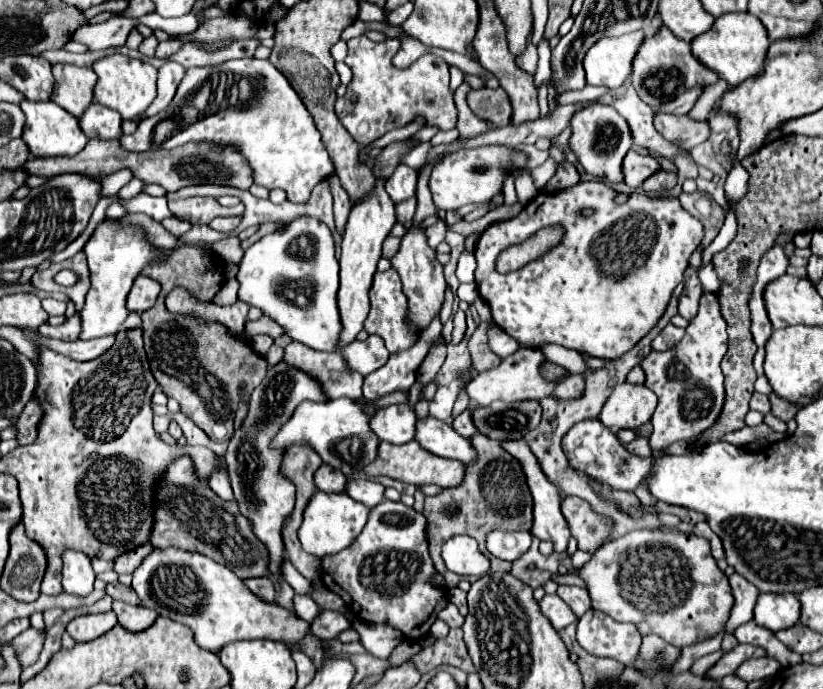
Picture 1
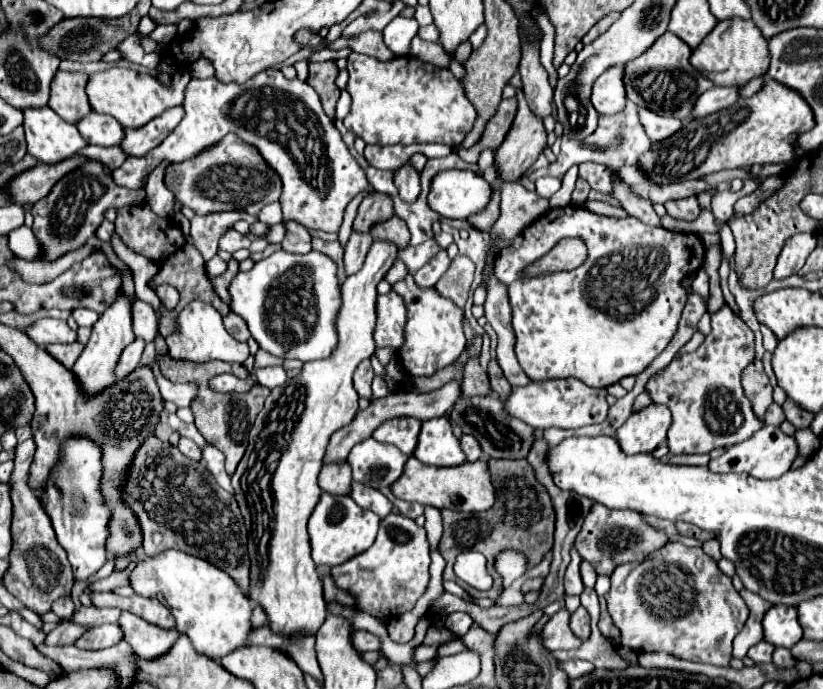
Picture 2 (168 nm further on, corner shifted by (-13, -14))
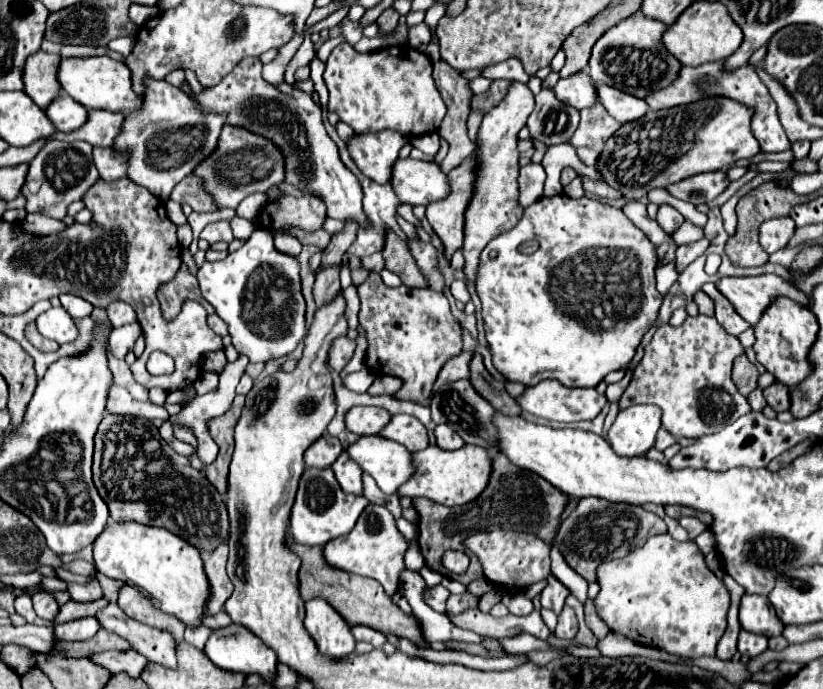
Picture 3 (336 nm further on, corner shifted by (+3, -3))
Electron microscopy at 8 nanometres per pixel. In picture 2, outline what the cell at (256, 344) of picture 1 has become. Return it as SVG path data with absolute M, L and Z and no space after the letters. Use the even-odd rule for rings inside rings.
M266 366L266 368L252 368L252 374L262 386L274 388L286 382L286 370L282 366Z

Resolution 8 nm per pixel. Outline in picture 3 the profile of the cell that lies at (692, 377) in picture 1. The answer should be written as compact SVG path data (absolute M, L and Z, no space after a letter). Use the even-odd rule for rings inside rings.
M688 317L680 327L662 325L644 349L634 377L620 397L620 409L636 403L654 403L662 409L662 425L674 437L702 437L716 433L726 423L750 411L748 399L742 397L730 379L732 361L742 355L740 341L718 325L716 317Z

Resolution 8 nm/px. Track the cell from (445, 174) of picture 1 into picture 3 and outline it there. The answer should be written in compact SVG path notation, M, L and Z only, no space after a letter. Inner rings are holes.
M398 159L392 165L392 189L402 203L428 205L448 195L448 181L432 161Z

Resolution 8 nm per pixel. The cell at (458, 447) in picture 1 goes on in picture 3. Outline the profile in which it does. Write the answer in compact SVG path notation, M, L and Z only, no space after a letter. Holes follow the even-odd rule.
M392 415L384 431L380 431L380 437L392 439L404 445L410 453L416 453L428 447L428 431L412 415Z

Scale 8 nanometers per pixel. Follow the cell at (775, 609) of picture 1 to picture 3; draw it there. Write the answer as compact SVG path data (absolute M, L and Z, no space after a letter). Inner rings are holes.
M744 595L740 601L738 619L742 629L764 637L782 635L784 629L784 623L780 623L776 611L772 611L768 597L764 595Z

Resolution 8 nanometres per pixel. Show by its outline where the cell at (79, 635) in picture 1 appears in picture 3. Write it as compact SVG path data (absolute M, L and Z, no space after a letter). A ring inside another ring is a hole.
M84 617L84 619L68 621L64 625L54 625L54 635L56 639L62 639L62 641L84 641L96 635L98 629L100 629L100 623L96 617Z

